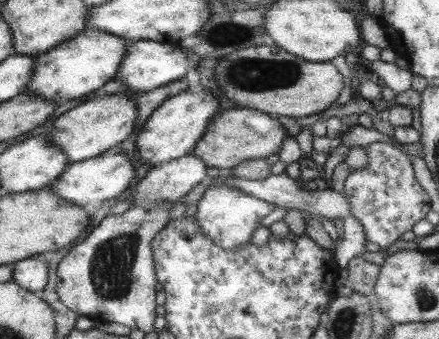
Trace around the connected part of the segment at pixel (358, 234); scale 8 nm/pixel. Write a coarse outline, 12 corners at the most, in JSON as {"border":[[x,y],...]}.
{"border":[[343,216],[343,240],[335,249],[339,269],[363,254],[366,242],[357,218]]}

